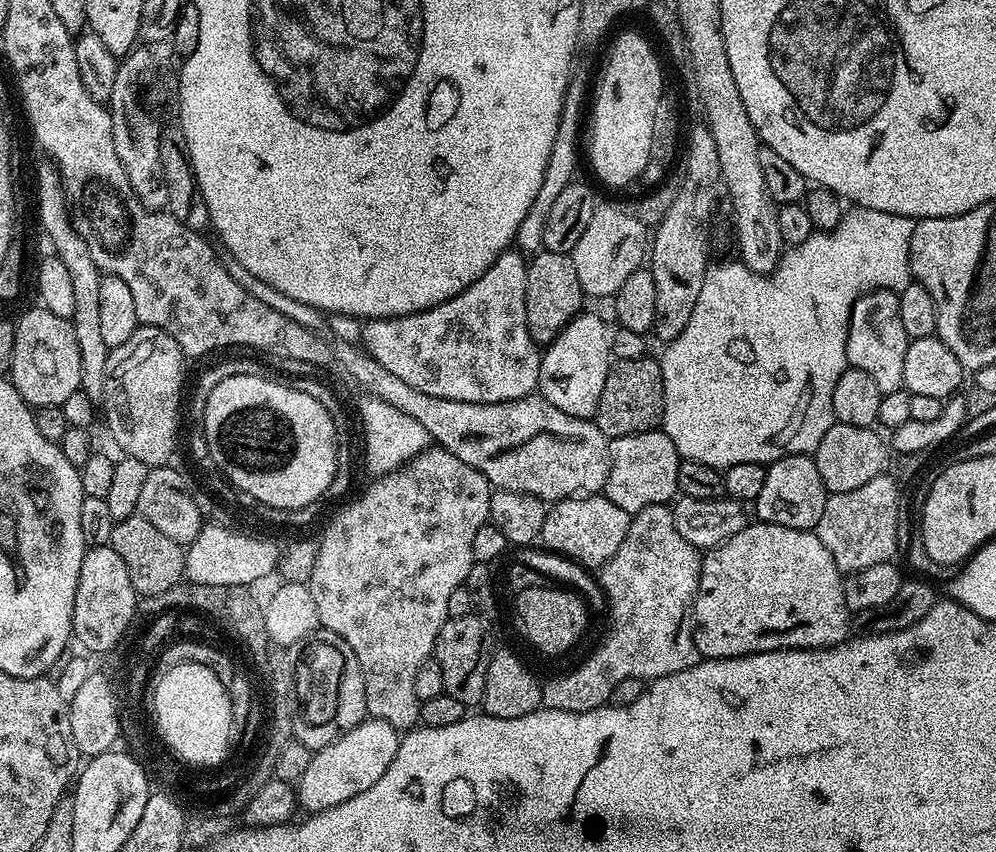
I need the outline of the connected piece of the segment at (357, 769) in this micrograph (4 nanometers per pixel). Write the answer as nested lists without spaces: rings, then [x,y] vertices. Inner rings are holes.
[[[366,718],[354,730],[342,734],[342,738],[330,742],[330,746],[315,749],[306,774],[298,782],[299,807],[308,814],[321,812],[354,798],[354,794],[362,794],[362,790],[370,790],[386,774],[386,766],[394,762],[400,737],[401,733],[390,722]]]

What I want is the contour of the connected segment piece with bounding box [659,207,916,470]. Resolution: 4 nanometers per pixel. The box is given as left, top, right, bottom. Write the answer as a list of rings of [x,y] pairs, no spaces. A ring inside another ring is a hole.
[[[853,207],[851,210],[845,211],[843,221],[834,226],[830,230],[816,230],[810,238],[806,238],[806,242],[791,245],[781,255],[780,264],[772,271],[770,275],[763,272],[755,272],[750,270],[743,262],[735,262],[736,264],[716,264],[713,263],[704,271],[704,281],[702,282],[702,290],[698,294],[698,302],[694,302],[694,314],[690,314],[690,322],[686,322],[686,330],[682,330],[682,334],[678,334],[678,338],[667,341],[664,356],[659,357],[660,369],[662,370],[662,390],[664,391],[664,418],[662,421],[662,430],[670,438],[670,442],[674,442],[674,446],[678,450],[678,454],[684,460],[693,460],[698,463],[705,463],[706,466],[714,467],[719,470],[729,468],[730,466],[738,466],[738,462],[754,462],[755,464],[769,465],[775,460],[781,460],[787,456],[807,456],[815,453],[818,442],[822,442],[822,438],[826,435],[826,430],[830,430],[832,424],[837,423],[834,414],[834,386],[838,386],[838,378],[842,378],[845,368],[849,367],[846,358],[846,338],[848,337],[848,323],[850,322],[850,314],[854,302],[858,302],[858,298],[866,292],[873,292],[876,288],[887,288],[895,293],[906,290],[906,286],[914,283],[912,279],[912,267],[910,266],[910,258],[908,257],[908,247],[910,246],[910,238],[916,229],[916,221],[911,216],[903,216],[902,214],[884,214],[882,210],[870,210],[869,208]]]

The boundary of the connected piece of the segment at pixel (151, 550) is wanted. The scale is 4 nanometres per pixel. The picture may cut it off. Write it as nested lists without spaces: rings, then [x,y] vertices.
[[[138,514],[115,521],[109,545],[116,551],[118,558],[126,562],[126,571],[130,573],[130,582],[137,597],[159,594],[185,579],[185,549],[178,542],[174,542],[174,538],[166,538],[162,530],[158,530]]]

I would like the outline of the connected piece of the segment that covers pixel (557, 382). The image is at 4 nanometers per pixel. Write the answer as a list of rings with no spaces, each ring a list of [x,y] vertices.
[[[584,310],[573,317],[557,334],[550,344],[543,349],[538,370],[538,392],[550,406],[558,406],[562,414],[570,414],[574,418],[592,420],[598,410],[598,402],[602,398],[602,386],[606,386],[608,366],[612,363],[612,342],[610,328],[591,310]]]

